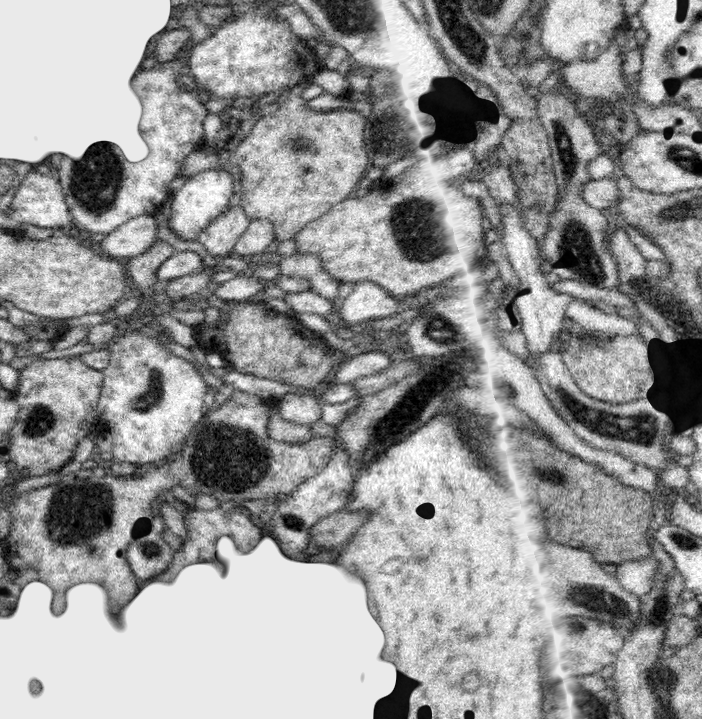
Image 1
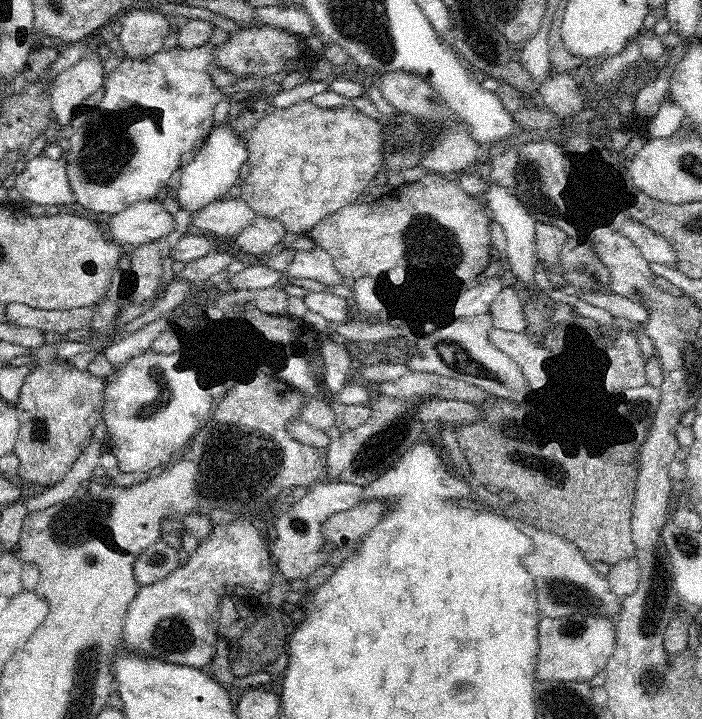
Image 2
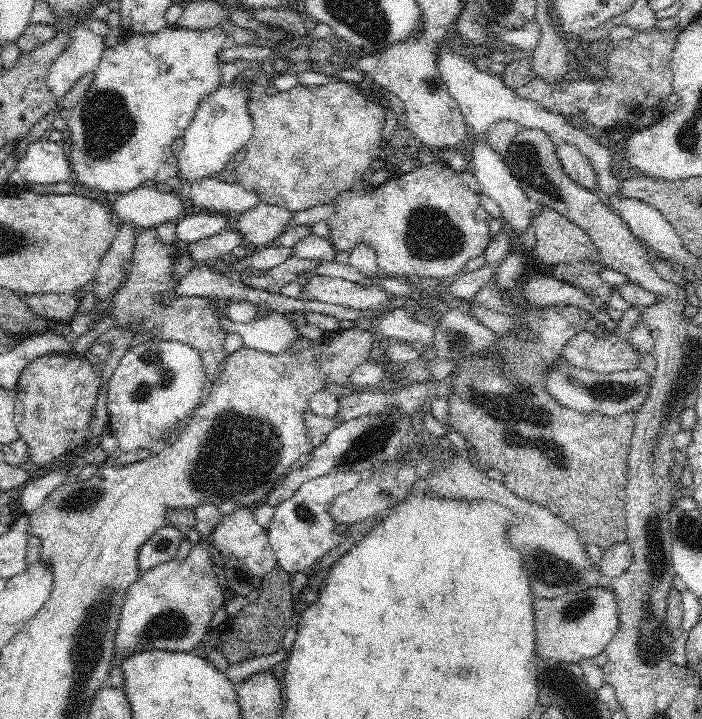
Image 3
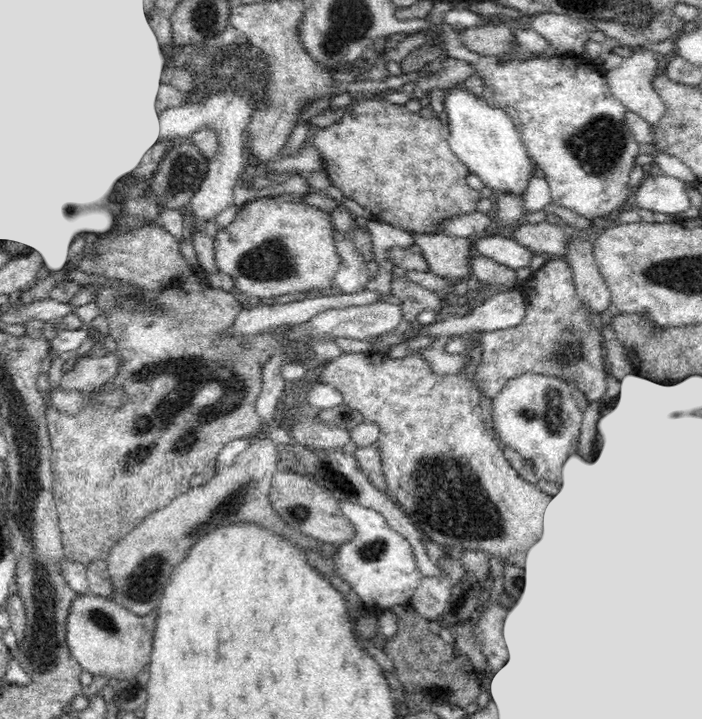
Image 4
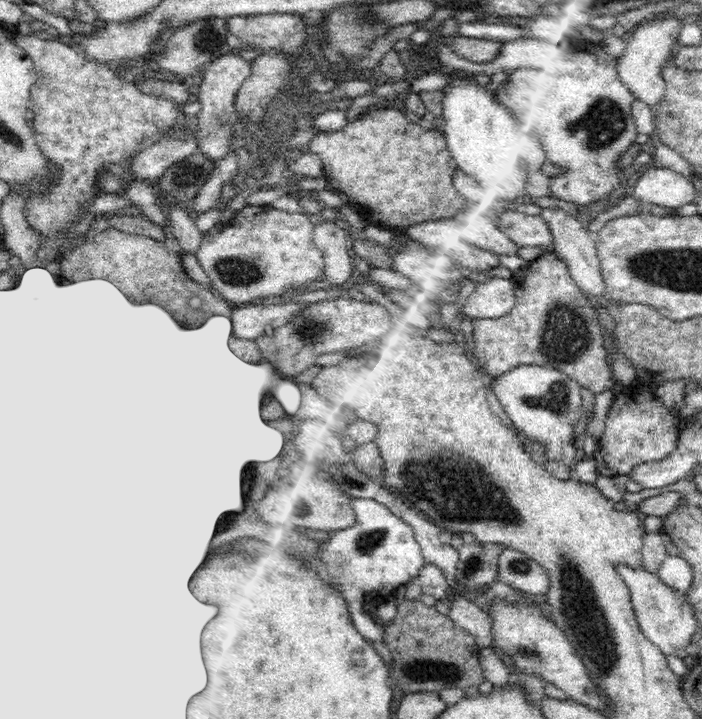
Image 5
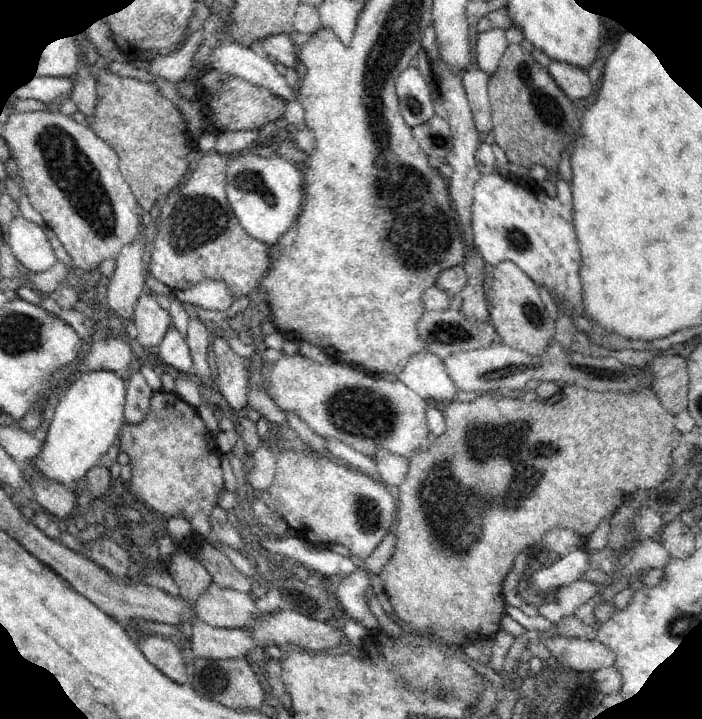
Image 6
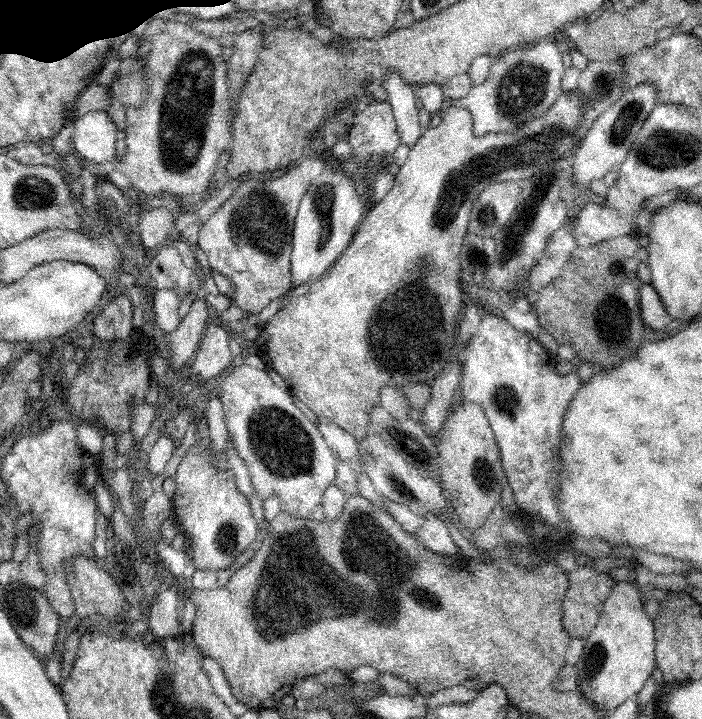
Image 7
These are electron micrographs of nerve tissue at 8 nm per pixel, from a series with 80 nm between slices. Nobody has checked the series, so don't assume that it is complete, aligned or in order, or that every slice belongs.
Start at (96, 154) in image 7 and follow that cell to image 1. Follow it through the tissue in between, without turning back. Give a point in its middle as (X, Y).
(39, 201)

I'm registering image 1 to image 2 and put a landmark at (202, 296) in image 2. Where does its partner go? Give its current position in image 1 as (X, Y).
(200, 306)

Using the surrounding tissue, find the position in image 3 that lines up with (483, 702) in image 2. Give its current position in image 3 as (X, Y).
(483, 682)

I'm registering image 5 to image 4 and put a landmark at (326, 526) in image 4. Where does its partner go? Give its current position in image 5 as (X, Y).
(332, 516)

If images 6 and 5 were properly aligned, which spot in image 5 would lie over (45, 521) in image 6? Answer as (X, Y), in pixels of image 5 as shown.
(432, 27)

